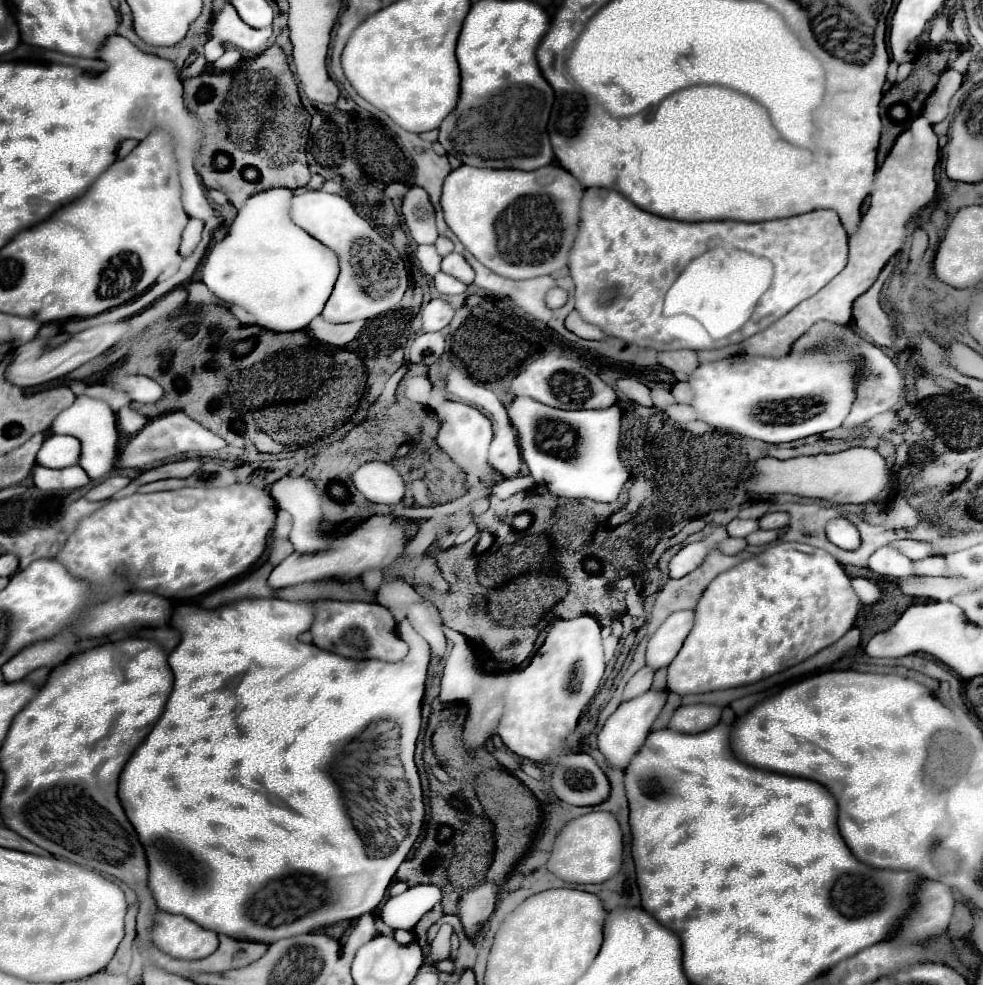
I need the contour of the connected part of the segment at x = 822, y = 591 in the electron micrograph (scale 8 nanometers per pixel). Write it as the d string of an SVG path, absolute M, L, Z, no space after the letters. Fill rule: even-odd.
M781 542L759 556L737 564L719 574L703 592L695 612L697 622L687 636L683 648L669 664L667 690L685 694L703 694L743 684L753 684L761 678L787 670L821 648L837 642L851 626L859 612L859 598L851 588L851 580L843 566L829 552L799 542Z

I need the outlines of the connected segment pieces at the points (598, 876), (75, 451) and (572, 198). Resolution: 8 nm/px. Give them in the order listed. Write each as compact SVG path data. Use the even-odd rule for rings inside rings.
M591 812L571 820L557 836L547 862L549 872L573 884L603 884L623 868L623 830L611 812Z
M47 436L39 454L37 464L45 468L69 468L79 462L81 444L73 436Z
M555 164L531 172L513 168L493 170L493 168L459 166L445 178L441 206L449 228L457 234L457 238L465 244L465 248L477 260L481 260L481 264L485 264L489 270L493 270L503 278L529 280L537 276L549 276L553 272L567 268L567 258L579 232L583 192L585 192L583 184L567 170Z

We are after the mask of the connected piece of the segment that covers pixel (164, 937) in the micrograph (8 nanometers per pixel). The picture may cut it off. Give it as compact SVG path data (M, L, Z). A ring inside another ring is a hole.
M161 910L155 914L151 940L161 948L161 952L169 952L169 956L185 960L205 958L219 946L215 932L193 924L185 916L173 916Z

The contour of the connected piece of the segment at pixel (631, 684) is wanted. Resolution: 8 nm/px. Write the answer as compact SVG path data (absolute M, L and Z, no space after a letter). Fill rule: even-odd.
M643 666L639 672L635 672L635 676L627 682L625 686L625 692L623 692L623 700L629 700L633 696L639 696L643 690L647 692L651 688L651 682L653 682L653 674L655 670L649 668L649 666Z

